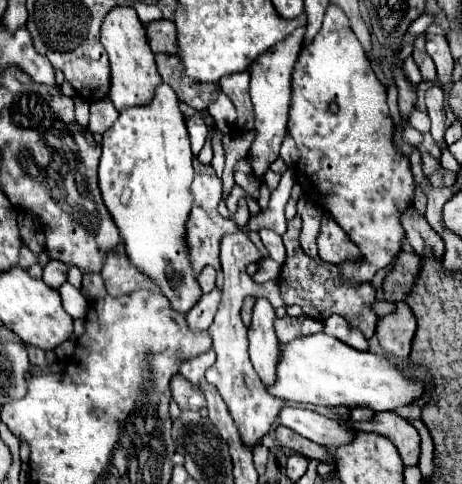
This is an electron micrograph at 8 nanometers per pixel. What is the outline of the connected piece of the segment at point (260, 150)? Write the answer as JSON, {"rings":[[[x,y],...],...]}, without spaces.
{"rings":[[[298,26],[286,40],[278,42],[272,50],[264,52],[262,56],[256,58],[256,62],[248,68],[252,80],[250,80],[250,96],[254,104],[254,114],[256,114],[256,140],[250,148],[250,156],[254,158],[252,162],[252,172],[262,178],[262,174],[268,170],[268,166],[278,158],[280,144],[286,136],[286,124],[288,124],[288,108],[292,100],[292,72],[294,72],[294,62],[300,56],[302,50],[302,40],[304,40],[306,26]]]}

